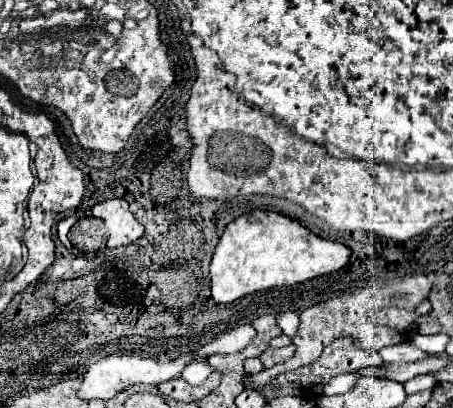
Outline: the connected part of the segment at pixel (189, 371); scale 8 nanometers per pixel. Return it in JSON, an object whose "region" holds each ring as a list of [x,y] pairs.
{"region":[[[191,361],[191,363],[183,369],[181,377],[187,379],[191,385],[199,385],[199,383],[203,383],[205,377],[211,375],[211,371],[213,371],[213,369],[211,369],[205,361]]]}

